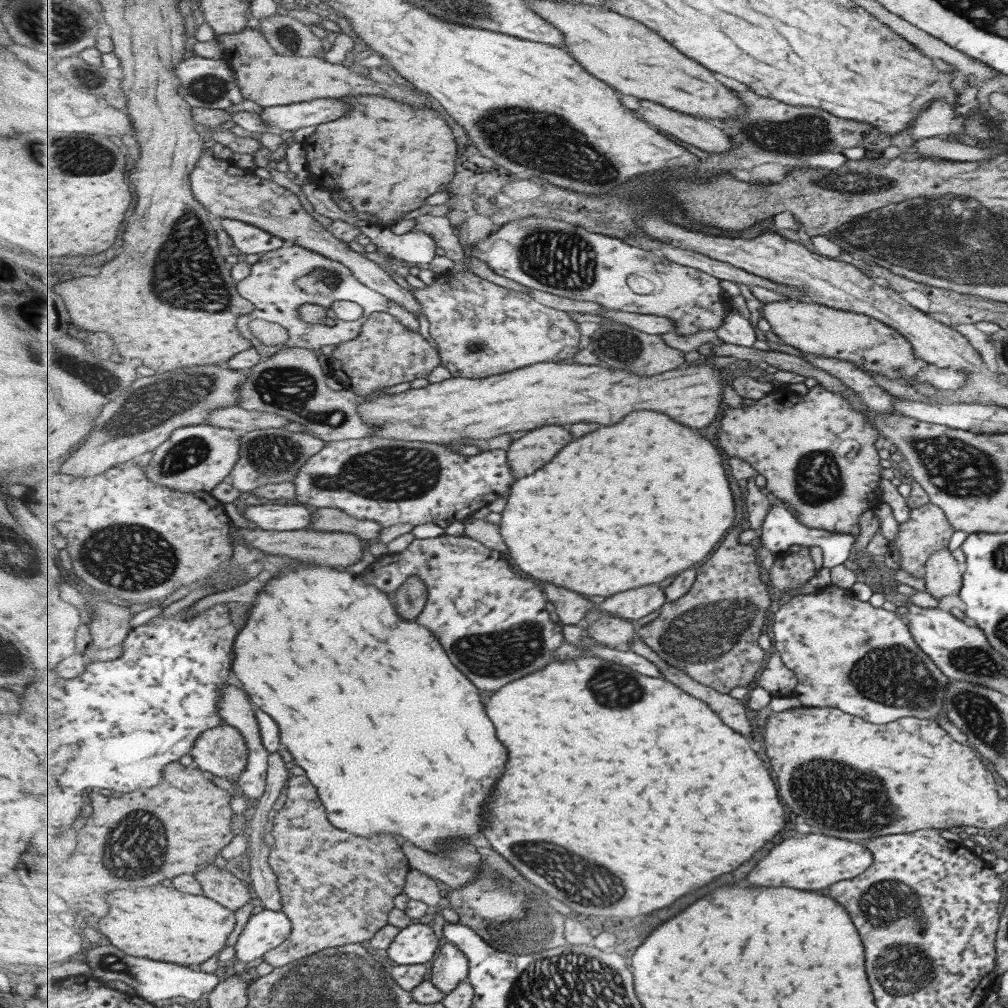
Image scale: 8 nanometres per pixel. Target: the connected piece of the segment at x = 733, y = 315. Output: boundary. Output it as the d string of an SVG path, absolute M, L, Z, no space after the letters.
M734 310L726 314L723 326L717 332L718 338L724 343L752 348L757 342L755 328L745 315Z

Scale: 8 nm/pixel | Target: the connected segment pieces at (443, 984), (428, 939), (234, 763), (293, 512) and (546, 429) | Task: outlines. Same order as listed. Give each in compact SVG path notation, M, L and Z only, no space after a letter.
M445 941L439 956L432 964L430 981L439 990L449 994L460 985L460 982L467 980L469 969L470 961L465 952L455 944Z
M413 923L395 937L388 957L396 964L425 964L435 956L439 943L431 924Z
M221 724L201 734L190 756L202 771L219 777L239 777L248 765L250 750L237 727Z
M249 505L244 517L254 522L259 529L275 531L296 531L307 529L313 522L314 508L306 505Z
M547 425L513 441L507 451L514 476L525 478L549 465L569 442L573 442L571 432L566 426Z

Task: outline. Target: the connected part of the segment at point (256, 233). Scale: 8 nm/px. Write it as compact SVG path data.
M221 218L221 225L236 248L245 255L259 252L264 254L285 244L282 238L242 220Z

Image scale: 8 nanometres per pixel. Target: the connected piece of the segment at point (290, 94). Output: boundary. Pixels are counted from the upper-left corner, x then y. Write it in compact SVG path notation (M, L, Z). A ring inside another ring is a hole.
M249 27L240 33L217 35L216 40L223 45L222 58L236 72L244 98L263 108L309 102L317 98L341 98L351 94L381 94L413 106L425 104L423 98L413 92L405 92L391 84L375 84L371 78L352 72L347 63L329 62L323 56L283 56L269 44L261 30Z

